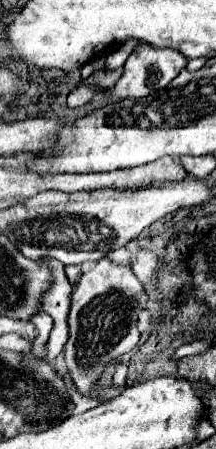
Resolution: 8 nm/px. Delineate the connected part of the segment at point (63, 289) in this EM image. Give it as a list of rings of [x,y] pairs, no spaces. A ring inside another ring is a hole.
[[[43,258],[43,262],[53,270],[55,284],[49,288],[49,292],[43,298],[41,310],[53,316],[53,328],[51,328],[51,338],[47,342],[47,362],[55,364],[55,356],[63,350],[67,342],[67,316],[69,316],[69,294],[71,294],[71,284],[65,276],[65,266],[61,262],[53,262],[53,258]]]

